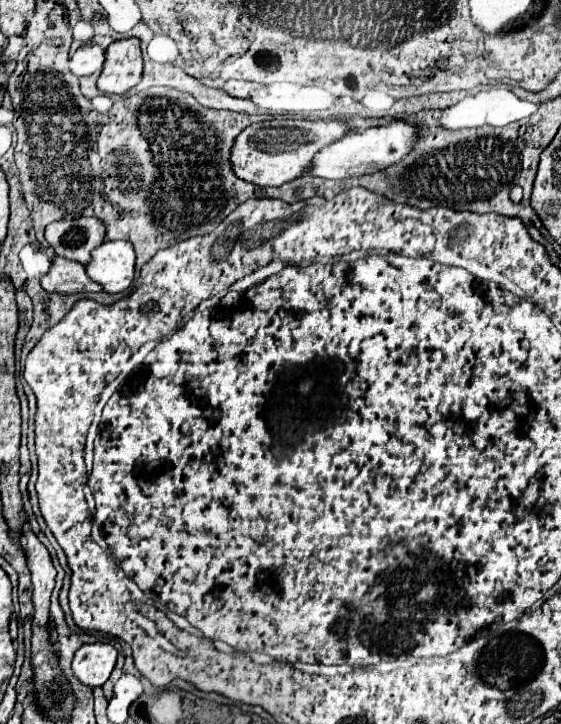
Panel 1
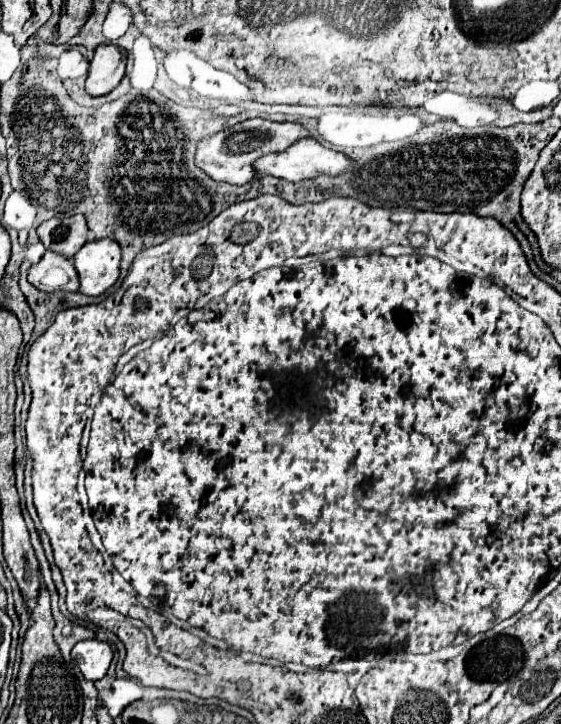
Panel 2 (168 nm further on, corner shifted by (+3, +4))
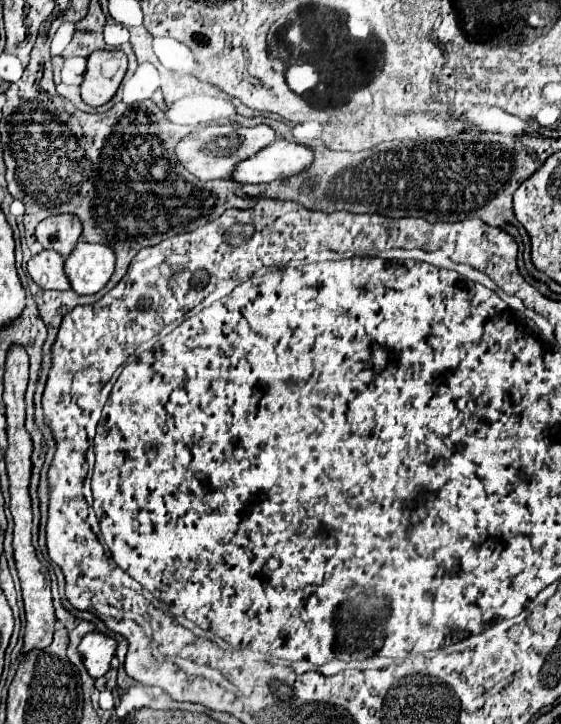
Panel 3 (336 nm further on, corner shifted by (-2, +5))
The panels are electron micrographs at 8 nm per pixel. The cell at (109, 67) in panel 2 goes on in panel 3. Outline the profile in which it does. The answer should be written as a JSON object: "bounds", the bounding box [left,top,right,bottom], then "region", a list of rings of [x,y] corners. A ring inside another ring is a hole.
{"bounds":[81,49,127,105],"region":[[[99,49],[91,53],[85,79],[81,83],[81,97],[87,105],[105,105],[119,89],[127,71],[127,57],[123,51]]]}

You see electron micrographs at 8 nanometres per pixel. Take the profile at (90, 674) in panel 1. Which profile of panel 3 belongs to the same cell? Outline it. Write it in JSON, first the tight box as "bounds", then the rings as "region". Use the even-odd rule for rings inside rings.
{"bounds":[79,631,117,679],"region":[[[91,631],[81,639],[79,655],[93,679],[103,677],[109,671],[111,659],[115,655],[115,647],[117,647],[117,641],[99,631]]]}

